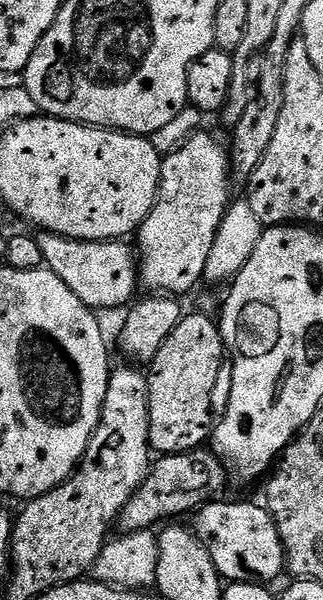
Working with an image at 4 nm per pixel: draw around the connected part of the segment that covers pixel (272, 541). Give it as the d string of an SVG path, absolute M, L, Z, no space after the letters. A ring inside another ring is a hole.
M221 498L210 499L208 502L202 503L200 507L198 507L198 508L201 507L202 508L198 510L197 517L195 517L193 521L191 521L191 527L193 531L197 533L199 539L201 539L205 543L209 553L212 554L213 561L215 562L215 566L217 567L218 572L221 573L222 577L224 577L224 579L229 582L245 582L245 581L270 582L269 580L275 579L276 576L279 575L281 571L284 573L287 568L287 561L285 559L285 546L281 541L281 534L277 529L277 523L276 521L273 520L273 515L272 513L269 512L268 507L261 505L260 508L259 505L248 504L248 502L245 500L229 501L229 500L217 500L217 499L221 499Z

